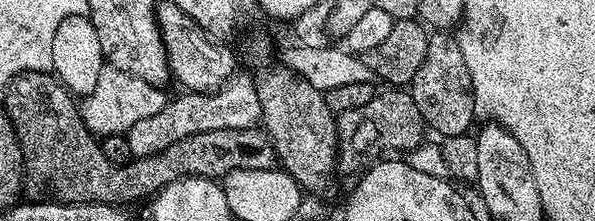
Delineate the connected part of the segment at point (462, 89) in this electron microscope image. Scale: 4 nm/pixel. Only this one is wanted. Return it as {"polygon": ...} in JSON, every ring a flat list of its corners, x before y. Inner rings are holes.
{"polygon":[[446,31,430,33,428,55,424,55,424,63,420,63,420,71,416,71,414,80,410,82,408,91,420,107,420,115,427,126,439,133,439,138,460,136,471,132,470,124,476,121,476,90,468,75,468,63,464,63,462,42]]}

